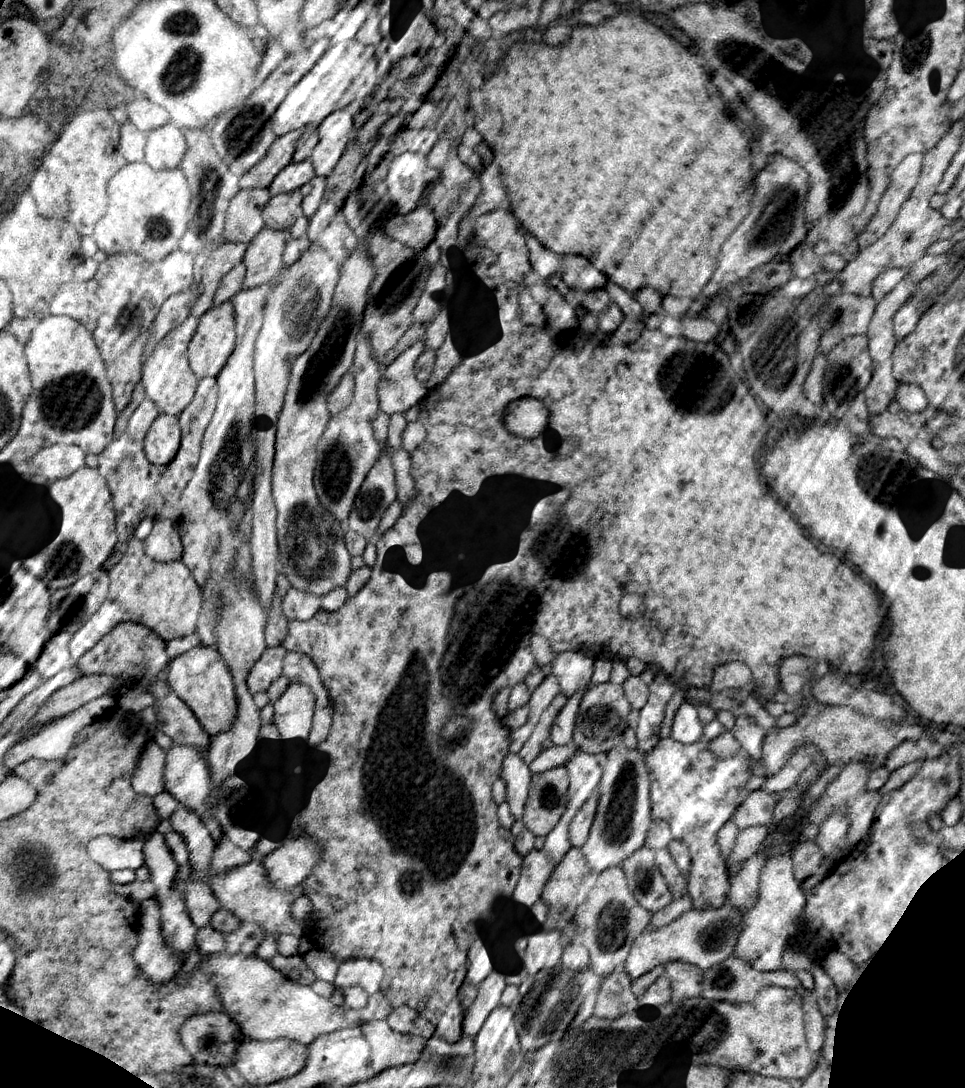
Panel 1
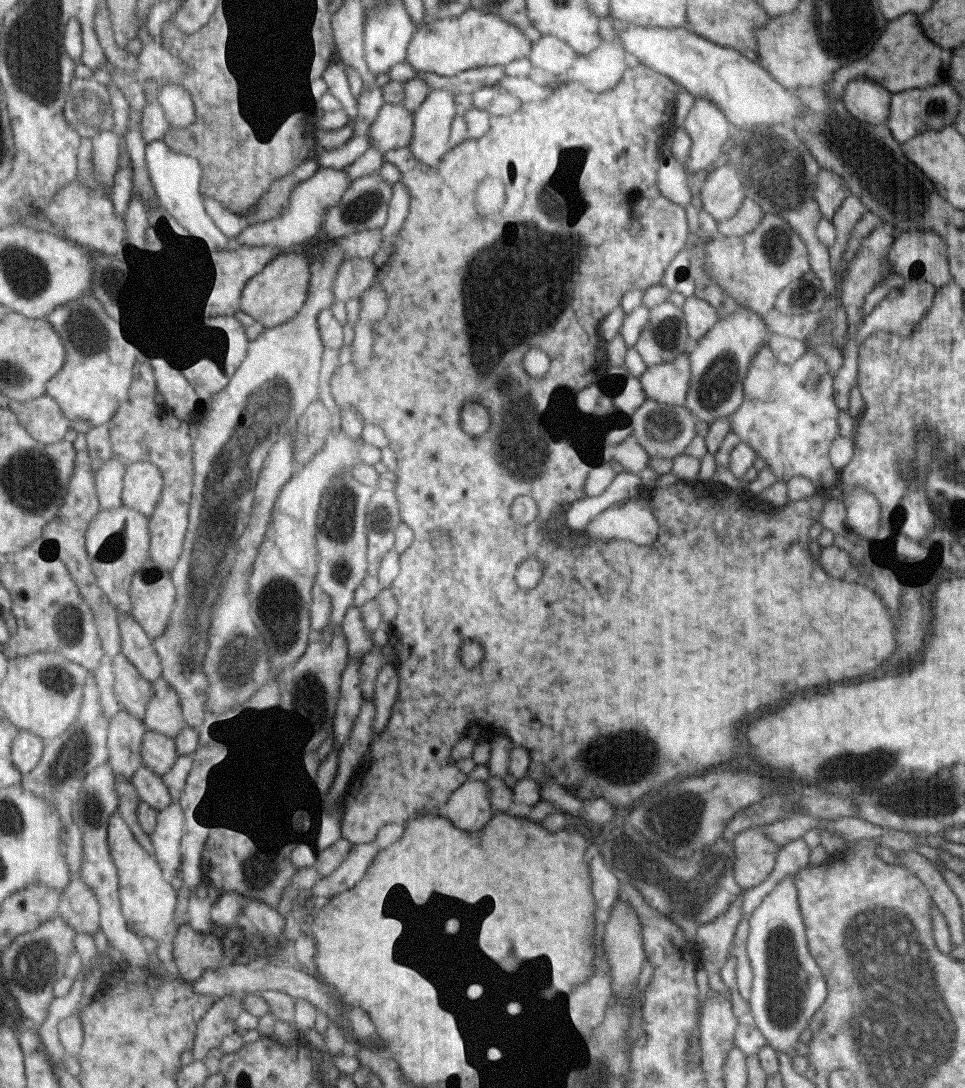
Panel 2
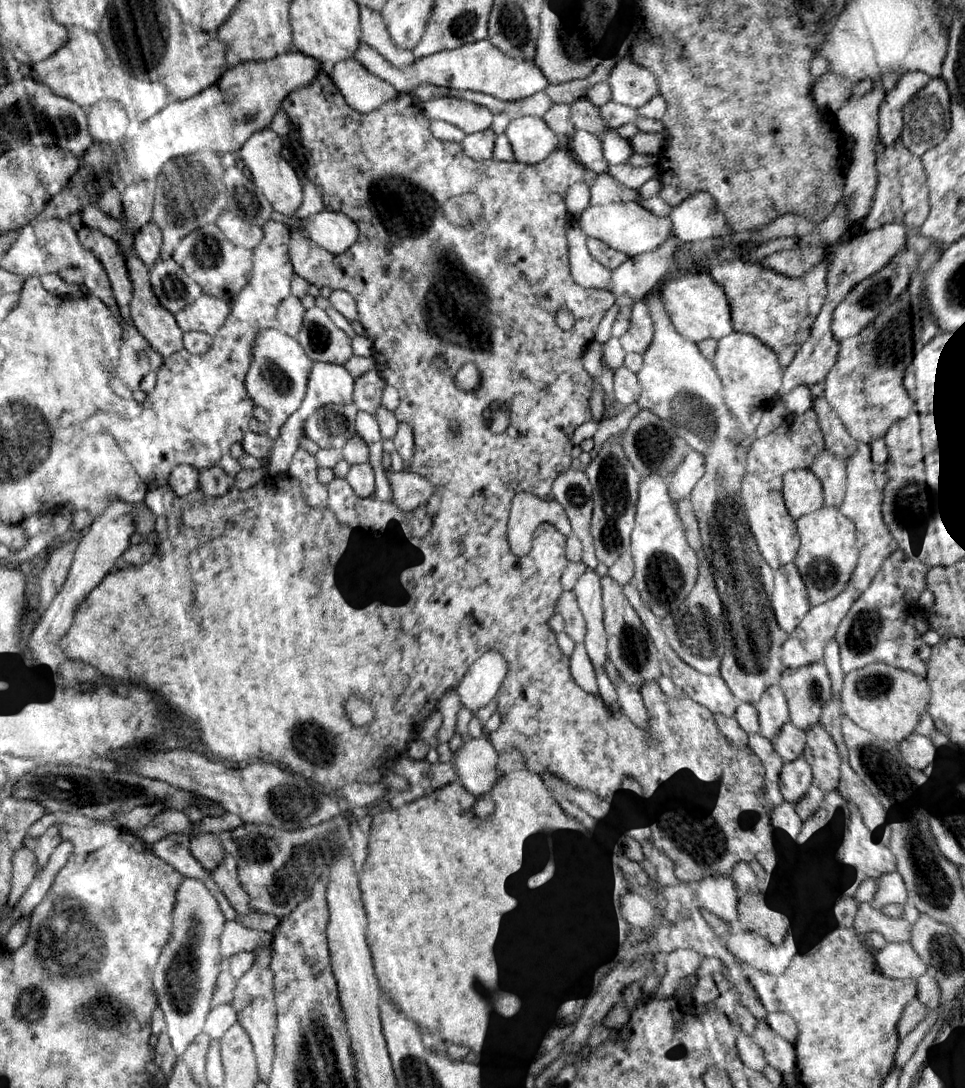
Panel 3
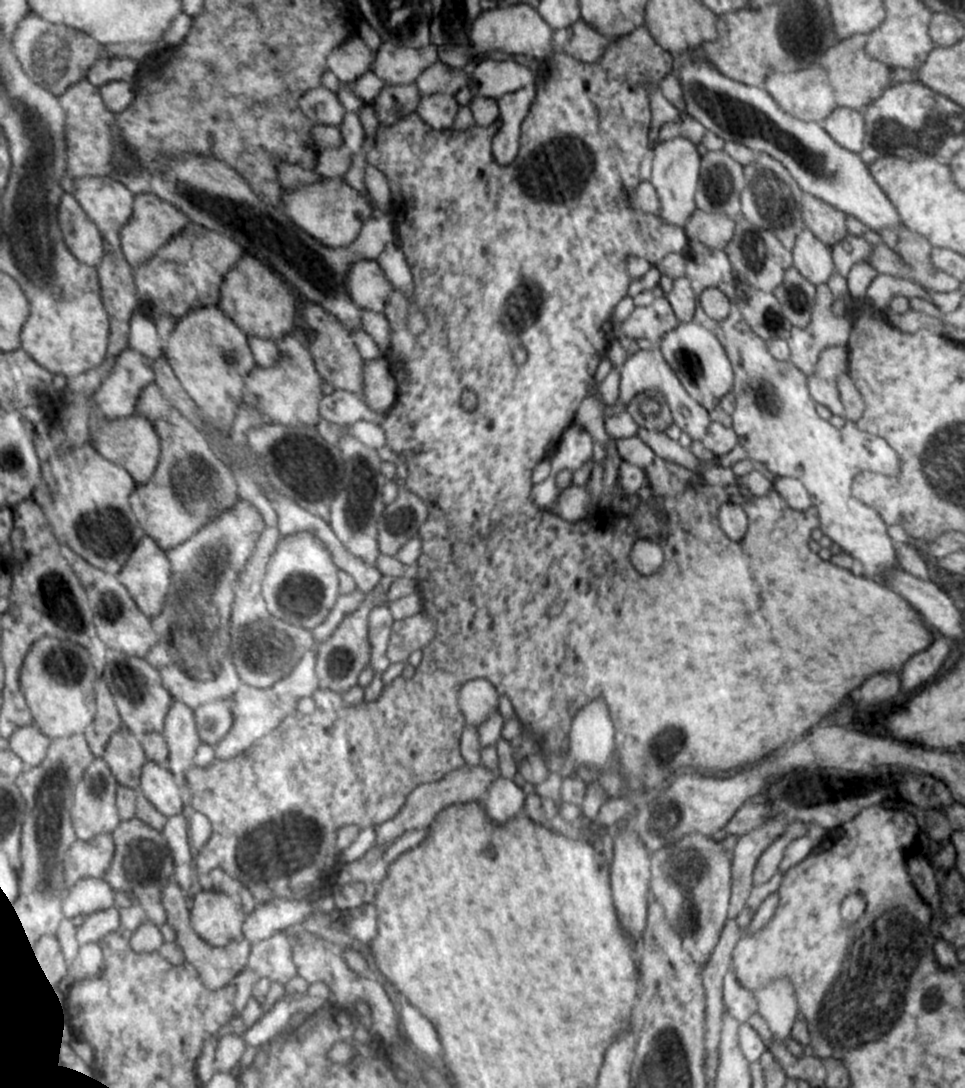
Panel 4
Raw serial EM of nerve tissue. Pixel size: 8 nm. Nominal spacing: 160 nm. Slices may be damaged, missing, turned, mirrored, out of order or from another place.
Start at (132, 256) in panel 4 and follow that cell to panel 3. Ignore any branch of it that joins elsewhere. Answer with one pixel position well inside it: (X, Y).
(794, 262)

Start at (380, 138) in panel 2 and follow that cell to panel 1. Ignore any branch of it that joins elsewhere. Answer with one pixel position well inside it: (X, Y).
(244, 890)

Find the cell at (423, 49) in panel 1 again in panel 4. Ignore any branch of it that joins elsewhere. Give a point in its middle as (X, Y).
(218, 919)

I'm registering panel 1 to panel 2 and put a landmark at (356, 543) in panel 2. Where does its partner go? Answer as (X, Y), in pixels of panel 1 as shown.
(357, 479)

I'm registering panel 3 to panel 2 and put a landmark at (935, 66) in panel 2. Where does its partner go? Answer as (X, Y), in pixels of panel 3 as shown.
(41, 78)

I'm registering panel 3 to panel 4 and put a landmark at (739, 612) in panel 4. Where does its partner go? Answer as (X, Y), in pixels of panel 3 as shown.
(226, 615)

